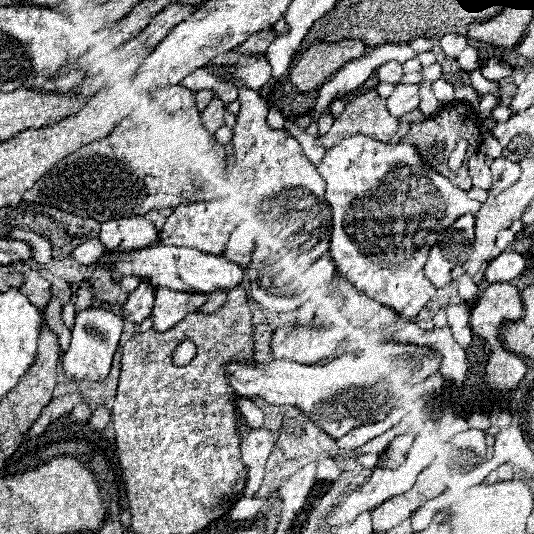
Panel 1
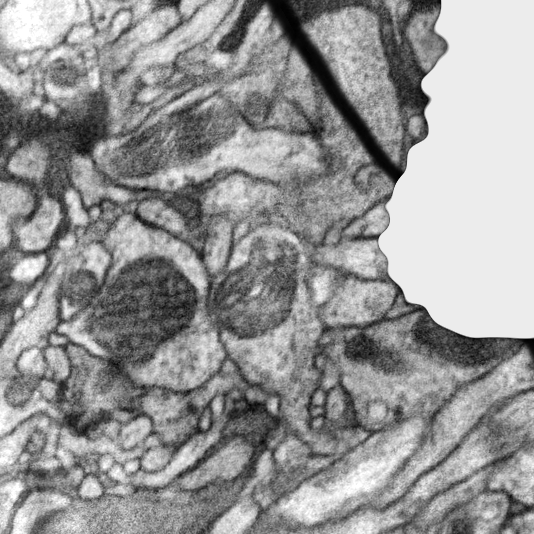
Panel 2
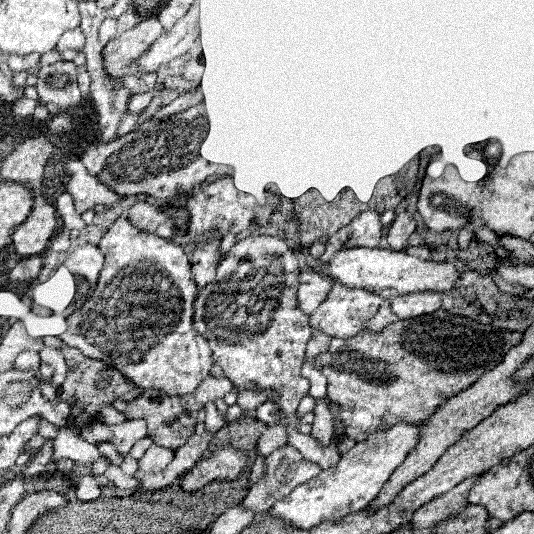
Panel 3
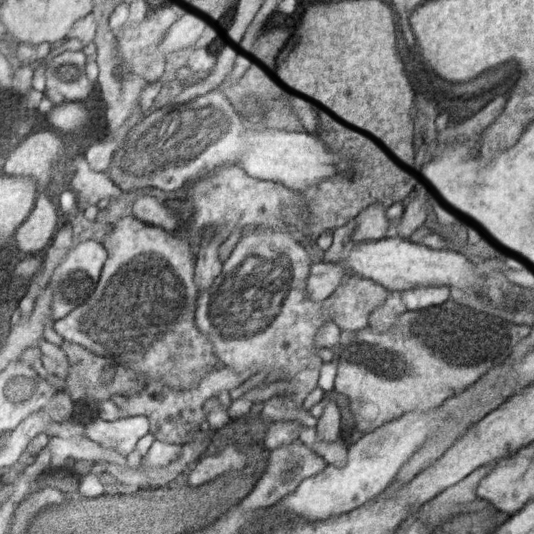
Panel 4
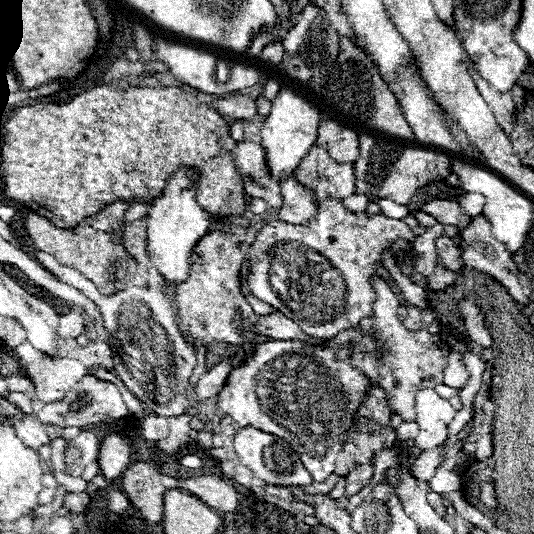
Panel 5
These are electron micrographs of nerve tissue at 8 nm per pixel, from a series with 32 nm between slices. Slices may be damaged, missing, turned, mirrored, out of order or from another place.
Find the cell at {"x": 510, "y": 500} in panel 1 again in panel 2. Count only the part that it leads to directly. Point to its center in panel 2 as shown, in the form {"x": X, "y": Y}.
{"x": 40, "y": 12}

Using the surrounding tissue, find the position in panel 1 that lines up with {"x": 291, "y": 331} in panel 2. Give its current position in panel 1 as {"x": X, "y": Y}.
{"x": 255, "y": 188}

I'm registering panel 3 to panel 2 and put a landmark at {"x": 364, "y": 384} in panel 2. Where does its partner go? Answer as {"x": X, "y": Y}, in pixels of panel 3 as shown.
{"x": 348, "y": 394}

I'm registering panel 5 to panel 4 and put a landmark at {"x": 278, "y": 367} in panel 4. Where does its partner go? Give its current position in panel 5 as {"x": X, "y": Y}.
{"x": 380, "y": 258}

